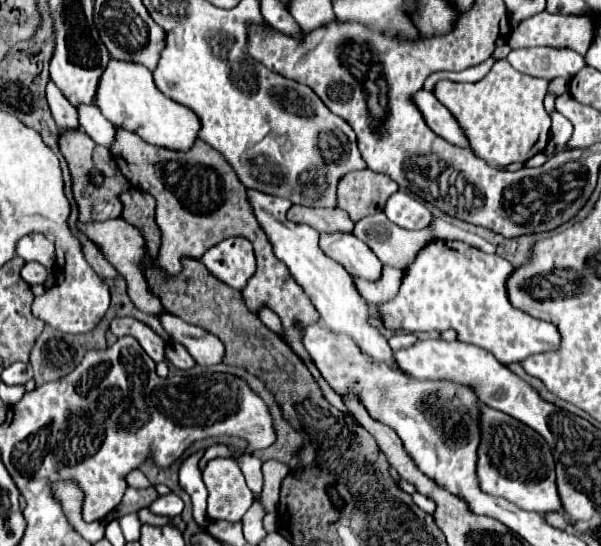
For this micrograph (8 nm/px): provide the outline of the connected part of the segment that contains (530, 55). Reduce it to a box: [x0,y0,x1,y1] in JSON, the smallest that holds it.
[507,47,585,80]

